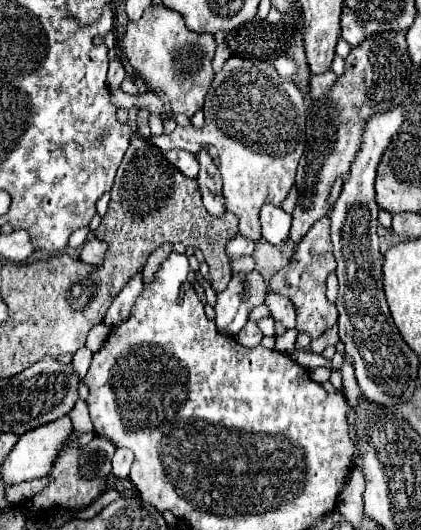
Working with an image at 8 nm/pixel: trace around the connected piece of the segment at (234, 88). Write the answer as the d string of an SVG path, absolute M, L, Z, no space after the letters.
M231 56L225 66L215 74L213 84L209 88L209 94L205 98L205 128L195 130L193 126L181 128L177 126L171 134L161 136L147 136L151 144L155 144L159 150L173 150L181 148L187 152L197 154L203 146L215 160L215 164L221 170L223 176L223 198L225 208L233 212L239 218L239 234L227 242L227 256L229 258L241 258L253 252L255 242L261 238L261 226L259 226L259 210L265 202L271 202L275 206L281 206L283 198L289 194L291 186L295 184L295 170L299 164L299 158L305 148L305 94L287 78L281 78L267 60L249 60L249 58L235 58Z

